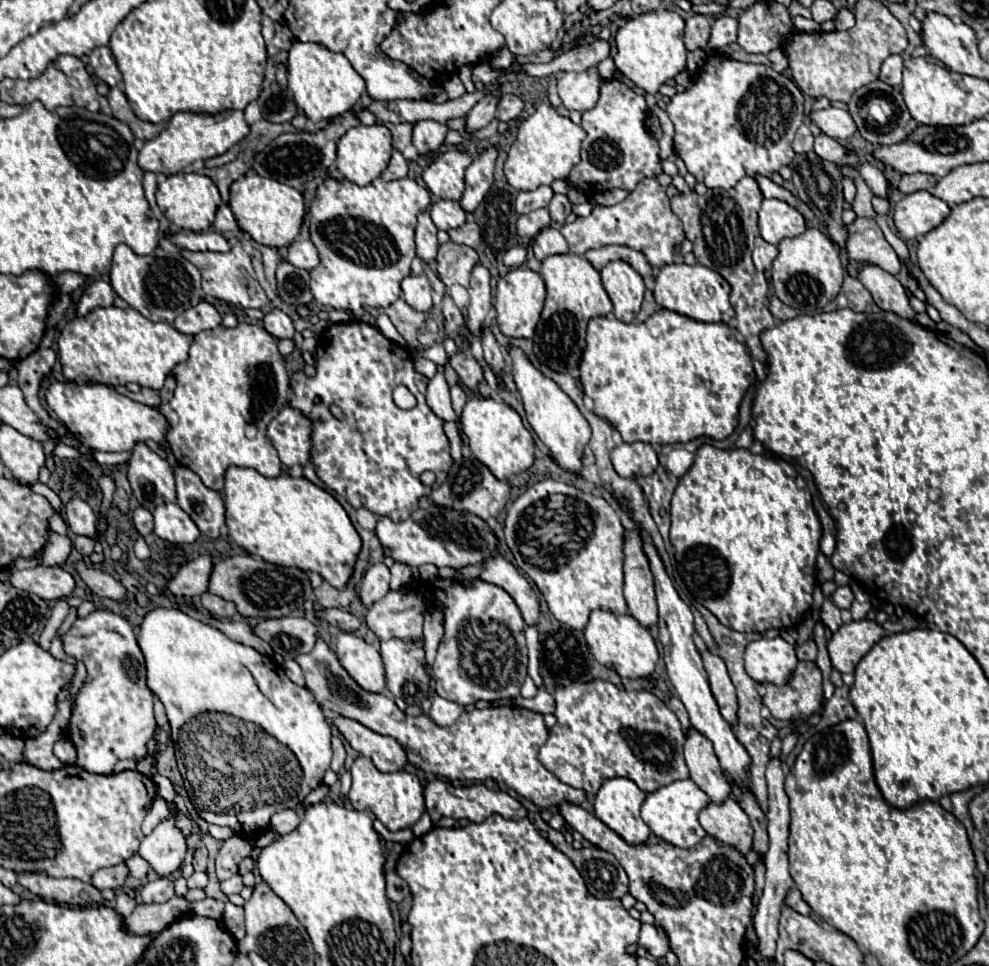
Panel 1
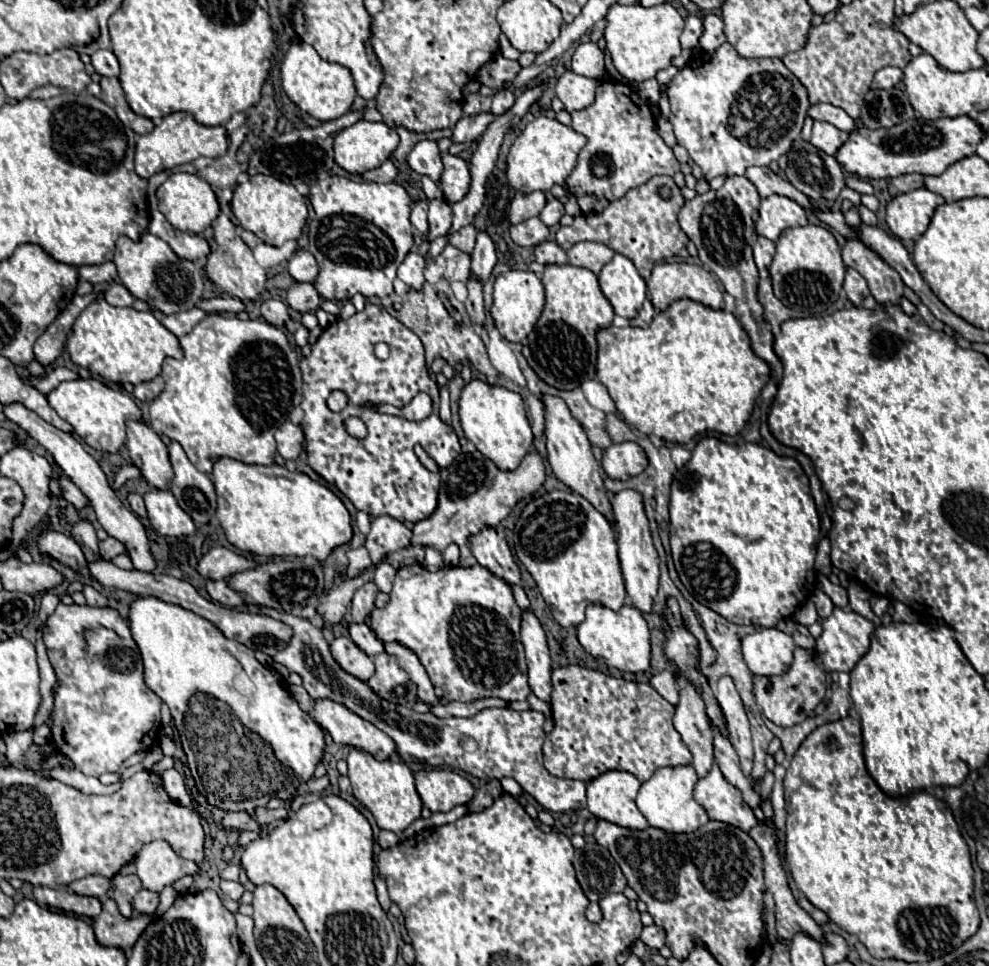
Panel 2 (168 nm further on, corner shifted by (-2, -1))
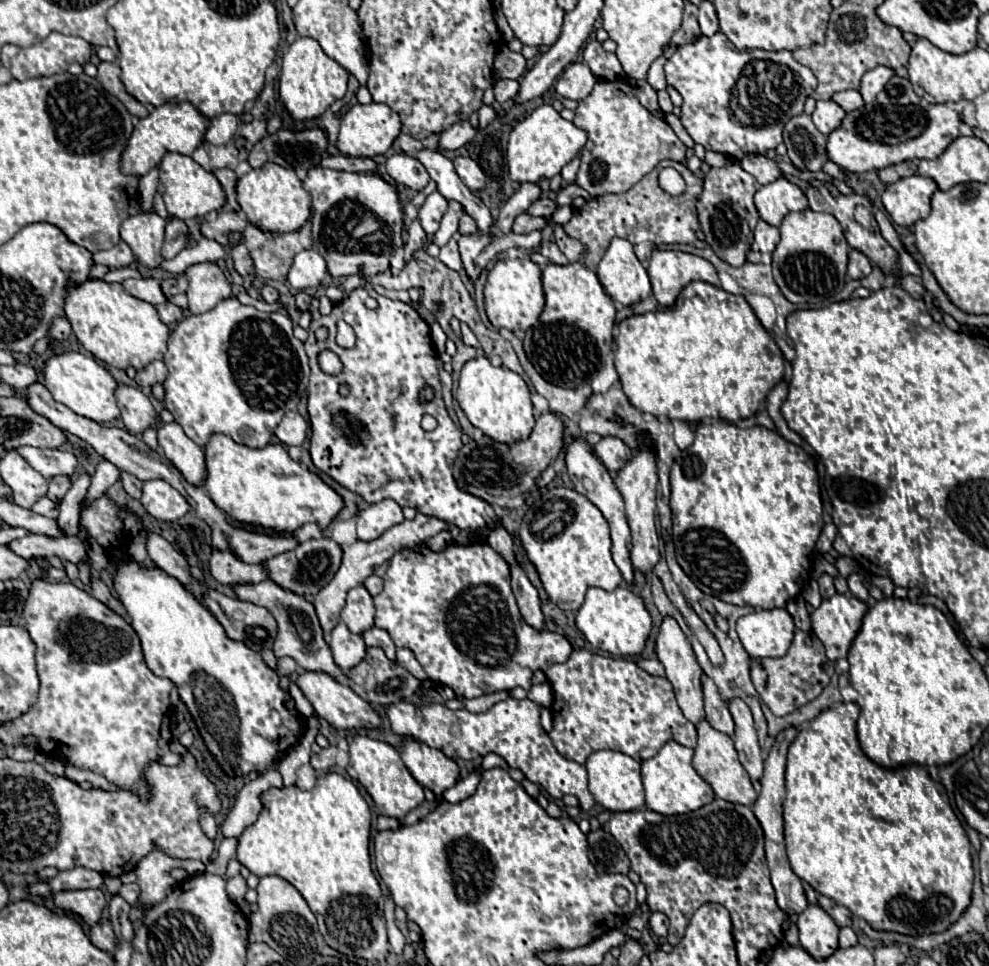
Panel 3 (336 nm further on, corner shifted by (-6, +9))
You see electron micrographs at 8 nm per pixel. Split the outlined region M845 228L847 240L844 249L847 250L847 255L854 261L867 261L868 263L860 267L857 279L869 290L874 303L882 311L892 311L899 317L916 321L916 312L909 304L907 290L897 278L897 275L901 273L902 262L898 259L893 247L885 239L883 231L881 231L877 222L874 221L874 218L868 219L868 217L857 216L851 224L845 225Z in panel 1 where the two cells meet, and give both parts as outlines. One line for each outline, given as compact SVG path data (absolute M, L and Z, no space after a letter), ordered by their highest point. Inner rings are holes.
M857 216L851 224L845 225L845 228L847 240L844 249L850 259L867 261L868 264L877 265L895 277L901 273L902 262L874 218Z
M873 264L860 268L857 279L869 290L874 303L882 311L892 311L899 317L916 321L916 312L909 304L907 290L897 277Z

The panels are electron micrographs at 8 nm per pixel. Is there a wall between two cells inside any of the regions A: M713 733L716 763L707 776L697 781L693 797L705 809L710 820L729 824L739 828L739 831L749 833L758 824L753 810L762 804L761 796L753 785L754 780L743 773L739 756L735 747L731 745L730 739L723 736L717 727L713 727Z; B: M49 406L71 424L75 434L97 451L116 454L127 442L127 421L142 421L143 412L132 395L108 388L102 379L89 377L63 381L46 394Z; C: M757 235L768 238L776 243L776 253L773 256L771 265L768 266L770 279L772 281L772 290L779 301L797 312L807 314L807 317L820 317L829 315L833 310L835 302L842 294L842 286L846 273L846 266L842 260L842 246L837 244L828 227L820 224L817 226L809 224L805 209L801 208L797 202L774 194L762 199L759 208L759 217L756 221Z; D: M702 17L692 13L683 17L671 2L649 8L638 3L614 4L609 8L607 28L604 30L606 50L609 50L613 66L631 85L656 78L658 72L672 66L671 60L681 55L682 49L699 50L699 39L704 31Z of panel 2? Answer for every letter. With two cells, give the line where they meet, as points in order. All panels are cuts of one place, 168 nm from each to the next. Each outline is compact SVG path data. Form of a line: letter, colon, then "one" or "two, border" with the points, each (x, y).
A: two, border (716, 762), (722, 776), (738, 791), (742, 800), (752, 811)
B: one
C: two, border (808, 223), (787, 227), (775, 240), (776, 242)
D: two, border (684, 17), (679, 37), (682, 48)

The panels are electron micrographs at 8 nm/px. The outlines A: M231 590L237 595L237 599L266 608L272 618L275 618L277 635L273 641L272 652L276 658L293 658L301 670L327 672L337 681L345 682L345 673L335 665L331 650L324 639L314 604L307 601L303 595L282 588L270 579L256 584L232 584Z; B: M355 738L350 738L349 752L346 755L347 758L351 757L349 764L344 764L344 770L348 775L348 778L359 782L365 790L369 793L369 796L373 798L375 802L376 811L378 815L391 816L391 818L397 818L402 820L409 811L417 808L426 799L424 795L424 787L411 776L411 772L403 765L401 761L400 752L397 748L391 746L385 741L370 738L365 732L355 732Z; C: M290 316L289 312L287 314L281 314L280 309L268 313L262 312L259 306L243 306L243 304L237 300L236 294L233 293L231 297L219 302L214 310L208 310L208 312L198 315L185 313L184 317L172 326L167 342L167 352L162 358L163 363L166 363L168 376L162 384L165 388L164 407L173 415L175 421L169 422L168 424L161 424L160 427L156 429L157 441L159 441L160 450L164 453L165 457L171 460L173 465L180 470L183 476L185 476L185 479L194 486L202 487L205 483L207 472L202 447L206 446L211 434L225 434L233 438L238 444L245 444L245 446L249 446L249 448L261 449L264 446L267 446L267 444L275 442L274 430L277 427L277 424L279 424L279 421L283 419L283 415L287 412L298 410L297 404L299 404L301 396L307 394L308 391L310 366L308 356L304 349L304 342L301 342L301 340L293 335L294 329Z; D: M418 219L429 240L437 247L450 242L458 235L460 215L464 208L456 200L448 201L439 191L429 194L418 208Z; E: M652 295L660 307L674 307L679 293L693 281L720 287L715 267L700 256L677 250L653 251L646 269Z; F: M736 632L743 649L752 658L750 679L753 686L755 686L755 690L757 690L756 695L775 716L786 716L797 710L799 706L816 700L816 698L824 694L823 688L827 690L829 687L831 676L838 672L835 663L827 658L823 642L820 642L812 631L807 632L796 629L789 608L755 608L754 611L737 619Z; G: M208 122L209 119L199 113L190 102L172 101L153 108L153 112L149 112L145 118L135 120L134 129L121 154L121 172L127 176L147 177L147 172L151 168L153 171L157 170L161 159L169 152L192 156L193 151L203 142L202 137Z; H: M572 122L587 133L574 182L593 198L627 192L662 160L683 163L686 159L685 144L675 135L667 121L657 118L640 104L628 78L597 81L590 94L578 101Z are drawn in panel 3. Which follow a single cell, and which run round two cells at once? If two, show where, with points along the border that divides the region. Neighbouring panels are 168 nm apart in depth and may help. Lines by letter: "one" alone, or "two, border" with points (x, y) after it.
A: one
B: one
C: two, border (176, 421), (182, 430), (201, 447)
D: two, border (448, 201), (439, 225), (432, 234), (431, 239)
E: one
F: two, border (795, 628), (790, 644), (782, 655), (777, 657), (754, 657), (752, 659)
G: one
H: one

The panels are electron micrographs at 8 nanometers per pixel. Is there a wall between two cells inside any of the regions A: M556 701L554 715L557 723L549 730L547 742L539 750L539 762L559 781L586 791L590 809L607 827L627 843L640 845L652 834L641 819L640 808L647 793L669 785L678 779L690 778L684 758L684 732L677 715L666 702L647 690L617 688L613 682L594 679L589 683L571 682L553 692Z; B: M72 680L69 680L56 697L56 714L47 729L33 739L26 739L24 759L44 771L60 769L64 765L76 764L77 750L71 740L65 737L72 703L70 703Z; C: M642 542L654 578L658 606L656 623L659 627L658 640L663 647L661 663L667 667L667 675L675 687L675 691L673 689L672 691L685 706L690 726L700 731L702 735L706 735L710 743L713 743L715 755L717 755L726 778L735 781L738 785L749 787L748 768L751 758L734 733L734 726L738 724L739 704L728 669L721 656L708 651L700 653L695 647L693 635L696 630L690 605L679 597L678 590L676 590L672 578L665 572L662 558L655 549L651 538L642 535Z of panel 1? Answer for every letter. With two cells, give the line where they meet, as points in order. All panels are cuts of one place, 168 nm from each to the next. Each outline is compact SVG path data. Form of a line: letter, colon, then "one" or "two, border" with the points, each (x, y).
A: two, border (645, 794), (630, 778), (626, 776), (613, 776), (608, 778), (598, 788), (590, 800)
B: two, border (64, 737), (59, 738), (52, 747), (52, 753), (62, 765)
C: two, border (701, 653), (700, 656), (709, 688), (718, 704), (719, 712), (733, 726)

